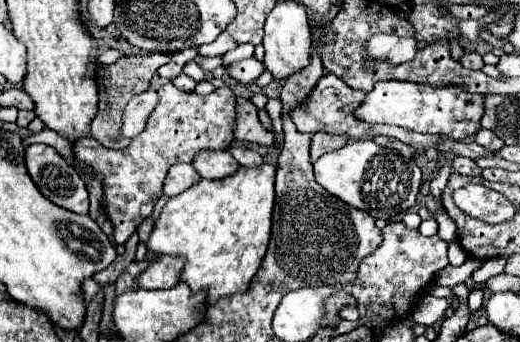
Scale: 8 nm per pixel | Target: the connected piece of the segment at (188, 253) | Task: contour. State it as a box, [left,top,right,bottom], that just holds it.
[148,166,276,304]

